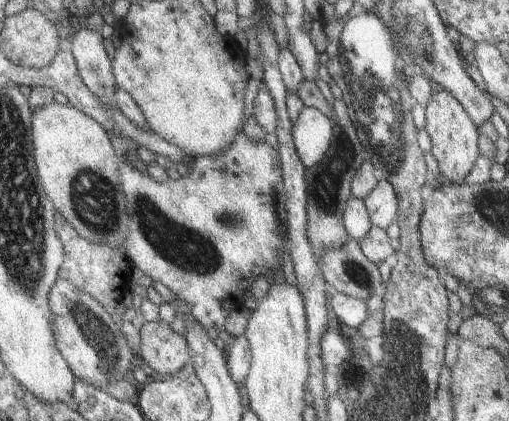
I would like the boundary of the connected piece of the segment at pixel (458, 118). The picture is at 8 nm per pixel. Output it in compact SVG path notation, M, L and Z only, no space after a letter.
M434 91L425 107L425 131L431 138L434 165L438 175L443 176L444 183L463 183L465 176L471 171L480 151L478 148L478 127L463 106L448 91Z

